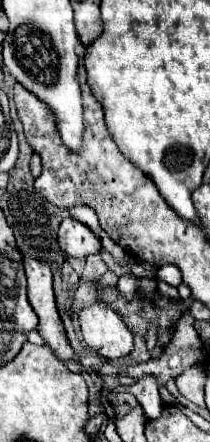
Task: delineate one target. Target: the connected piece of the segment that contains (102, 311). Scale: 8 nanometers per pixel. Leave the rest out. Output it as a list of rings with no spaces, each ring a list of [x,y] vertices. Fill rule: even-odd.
[[[100,301],[82,307],[80,329],[84,341],[106,359],[118,359],[134,349],[134,335],[120,315]]]

